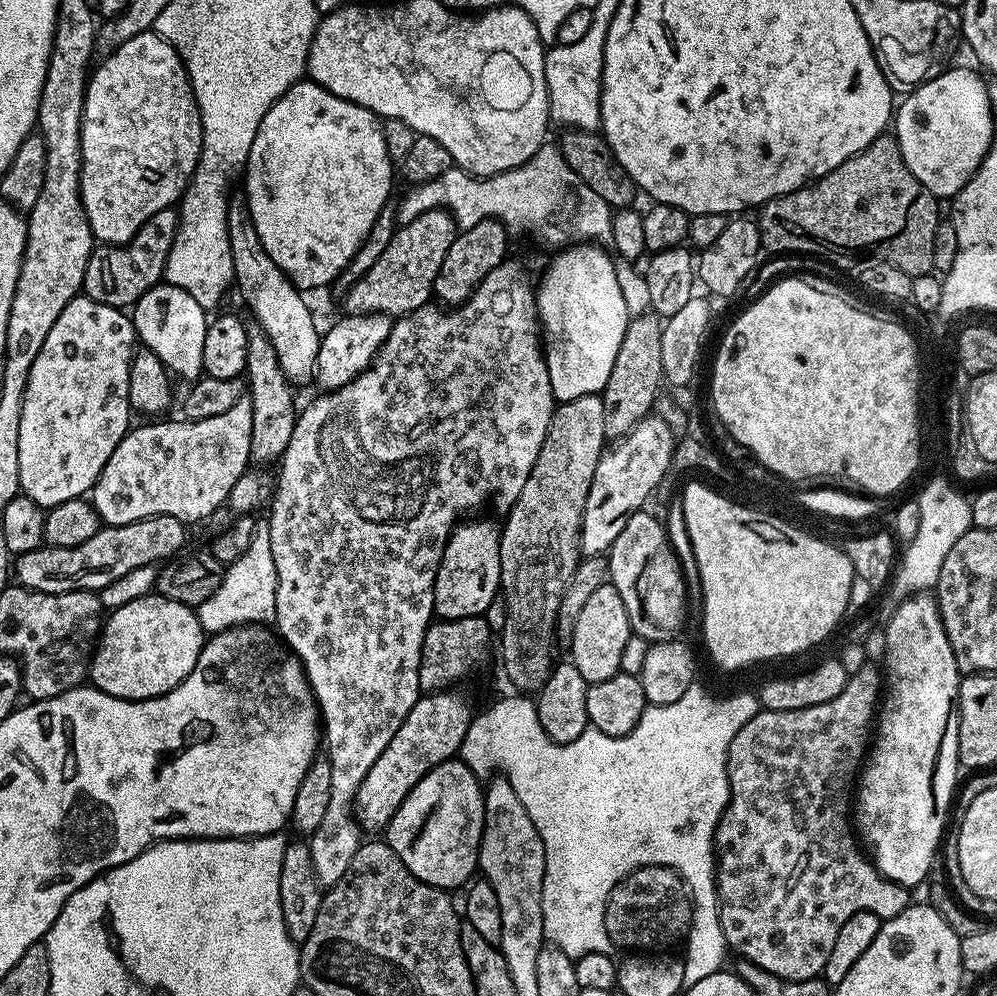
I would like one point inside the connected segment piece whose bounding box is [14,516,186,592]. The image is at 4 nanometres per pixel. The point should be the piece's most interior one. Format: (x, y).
(115, 550)

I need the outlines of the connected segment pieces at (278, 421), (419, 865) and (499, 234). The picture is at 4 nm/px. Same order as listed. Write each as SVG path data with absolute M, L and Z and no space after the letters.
M249 323L246 327L246 338L246 396L252 402L250 461L253 465L275 465L290 442L290 434L294 434L298 403L292 397L293 385L289 384L278 366L278 354L274 354L274 346L270 338L264 336L260 325Z
M453 758L434 766L406 794L402 806L394 814L386 829L386 842L398 854L398 858L410 870L410 874L417 876L435 888L453 890L463 889L477 875L480 867L480 843L484 833L484 788L481 777L475 776L464 761Z
M483 220L478 226L463 229L454 238L450 250L446 250L446 258L442 258L442 270L438 270L438 278L432 283L435 299L444 306L459 306L469 300L482 278L504 263L509 255L508 239L508 229L498 220Z

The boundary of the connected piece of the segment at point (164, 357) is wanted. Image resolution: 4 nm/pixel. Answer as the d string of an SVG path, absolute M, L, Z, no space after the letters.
M163 282L154 285L131 305L130 315L137 341L150 349L167 366L173 377L181 376L185 382L200 379L204 372L202 345L206 343L206 330L210 323L209 313L186 290Z

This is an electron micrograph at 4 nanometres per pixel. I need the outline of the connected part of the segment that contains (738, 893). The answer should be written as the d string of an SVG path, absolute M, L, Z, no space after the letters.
M866 666L862 670L851 673L846 686L842 686L842 694L818 706L806 706L802 710L785 712L767 710L757 712L754 718L750 718L750 722L746 722L746 726L742 726L742 730L738 730L738 734L734 734L734 742L730 742L728 747L728 804L724 807L724 813L716 827L716 889L722 934L729 949L733 953L737 952L737 957L749 960L754 966L783 980L817 979L824 971L826 958L830 958L830 949L838 939L838 930L842 930L842 925L853 914L869 912L883 922L902 914L902 910L906 910L910 903L909 889L895 884L893 880L887 880L862 851L854 835L853 821L850 819L850 801L854 796L854 785L857 783L858 773L870 748L870 733L874 728L874 717L882 700L882 676L879 671L877 672L872 669L872 666Z

